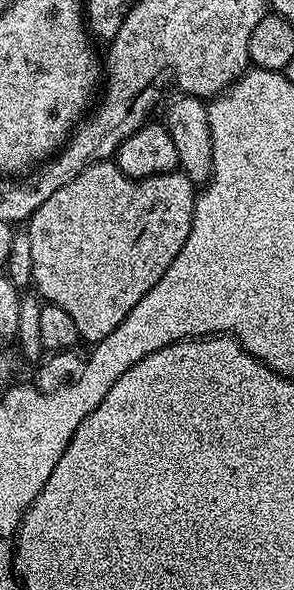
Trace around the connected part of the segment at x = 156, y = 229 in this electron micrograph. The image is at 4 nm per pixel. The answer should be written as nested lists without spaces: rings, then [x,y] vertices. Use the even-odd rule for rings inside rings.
[[[101,161],[76,175],[72,183],[60,187],[30,216],[24,232],[32,243],[32,282],[45,304],[61,307],[74,322],[83,342],[104,340],[120,323],[124,315],[160,283],[160,275],[172,267],[172,259],[180,255],[188,231],[192,231],[196,186],[180,171],[139,181],[124,175],[113,161]]]

